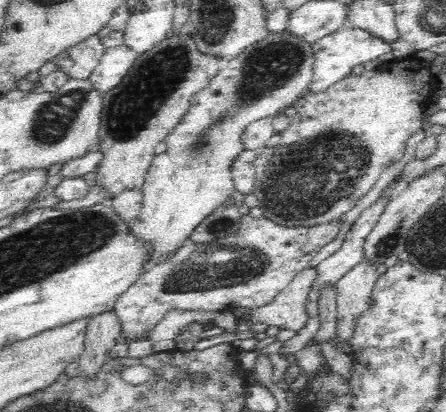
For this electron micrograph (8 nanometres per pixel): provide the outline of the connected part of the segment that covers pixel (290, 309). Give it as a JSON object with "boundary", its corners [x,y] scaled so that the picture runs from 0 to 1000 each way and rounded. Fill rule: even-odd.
{"boundary":[[[691,641],[608,735],[567,750],[563,765],[578,782],[619,789],[626,796],[661,803],[686,799],[693,769],[682,735],[713,667],[713,646]]]}

